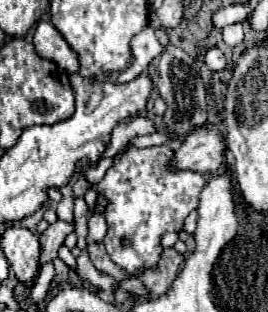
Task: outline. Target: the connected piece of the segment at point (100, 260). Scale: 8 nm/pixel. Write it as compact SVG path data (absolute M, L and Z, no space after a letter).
M103 243L89 245L89 255L91 255L93 265L95 265L99 271L103 271L103 273L107 273L107 275L111 275L111 277L115 277L115 279L127 279L127 273L123 273L123 271L107 257L107 251L103 249Z

